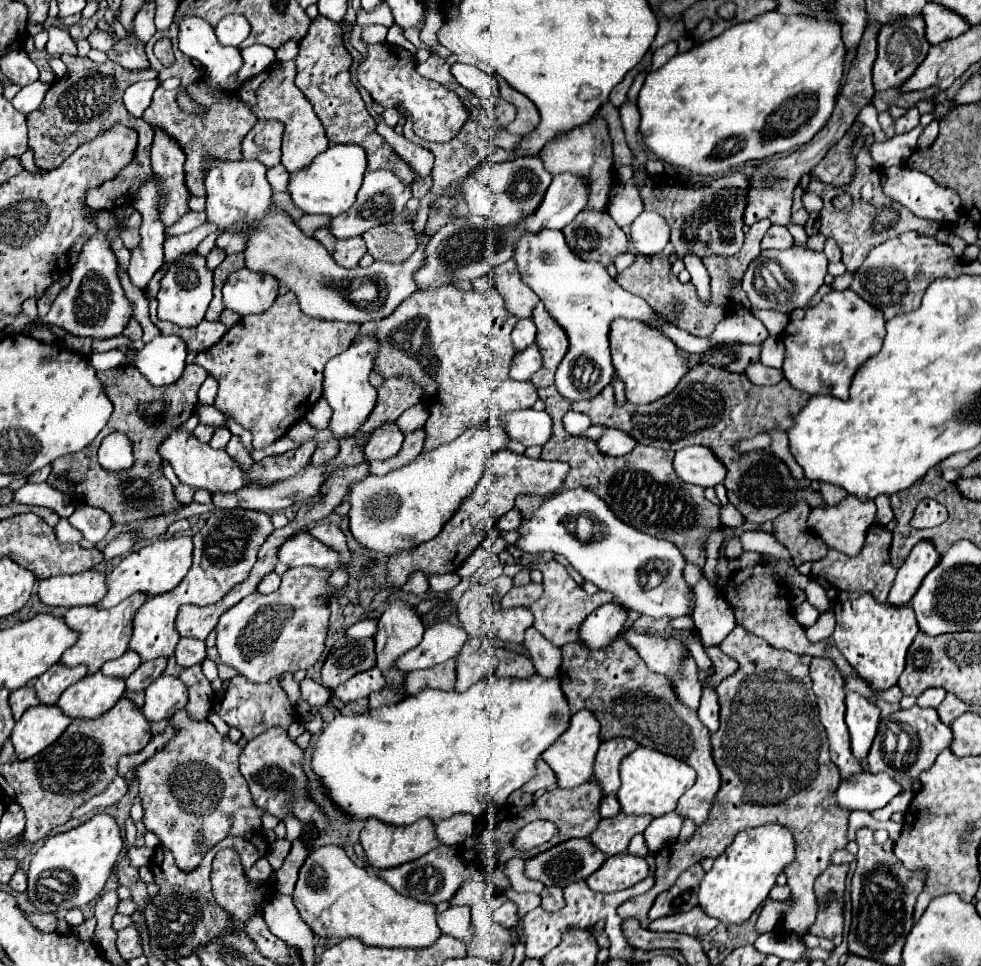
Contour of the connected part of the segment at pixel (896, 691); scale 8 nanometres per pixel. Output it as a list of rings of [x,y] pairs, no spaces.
[[[890,686],[888,690],[880,690],[878,698],[882,698],[884,702],[890,702],[890,704],[898,704],[900,698],[902,698],[902,692],[898,686]]]

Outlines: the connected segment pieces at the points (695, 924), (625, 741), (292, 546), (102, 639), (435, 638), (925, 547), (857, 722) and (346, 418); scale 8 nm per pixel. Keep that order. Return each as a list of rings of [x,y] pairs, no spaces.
[[[694,906],[690,912],[680,912],[680,914],[670,914],[658,920],[650,922],[650,930],[656,932],[684,932],[692,936],[706,934],[714,930],[720,924],[720,920],[708,916],[700,906]]]
[[[610,738],[600,744],[594,778],[600,782],[604,794],[616,792],[616,778],[620,778],[620,762],[638,748],[638,742],[632,738]]]
[[[300,532],[284,542],[278,554],[280,562],[290,566],[318,566],[328,572],[336,572],[340,562],[340,552],[322,544],[320,540],[312,538],[308,532]]]
[[[138,592],[132,594],[132,598],[116,604],[114,608],[98,608],[98,606],[76,606],[70,608],[64,614],[66,624],[72,630],[80,632],[78,642],[66,650],[66,654],[62,656],[62,662],[66,666],[76,666],[76,664],[86,664],[88,666],[88,674],[96,672],[102,668],[104,662],[122,656],[128,650],[128,642],[132,636],[132,622],[134,622],[134,614],[138,612],[138,608],[148,600],[148,594]]]
[[[436,622],[426,628],[422,642],[396,662],[396,668],[404,672],[432,668],[450,658],[456,658],[466,640],[468,634],[460,626],[450,622]]]
[[[930,540],[918,542],[912,548],[906,562],[900,566],[894,586],[888,594],[888,602],[892,602],[892,604],[910,602],[912,594],[916,594],[916,590],[920,588],[924,574],[928,574],[928,570],[932,570],[932,566],[936,566],[938,560],[940,560],[940,554],[938,554],[934,542],[930,542]]]
[[[848,692],[848,696],[846,696],[846,724],[850,730],[852,754],[858,762],[864,762],[864,758],[868,756],[868,750],[870,750],[872,740],[878,730],[878,722],[880,722],[878,706],[856,692]]]
[[[364,334],[354,344],[350,344],[348,350],[334,356],[324,368],[324,398],[334,408],[328,428],[334,430],[336,438],[354,436],[358,432],[358,426],[368,418],[368,414],[374,408],[376,388],[370,386],[368,376],[374,368],[378,352],[380,352],[380,342],[376,338],[372,338],[370,334]]]

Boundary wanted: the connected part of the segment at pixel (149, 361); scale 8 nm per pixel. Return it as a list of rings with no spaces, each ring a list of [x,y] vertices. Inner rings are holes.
[[[156,336],[140,352],[134,366],[154,384],[170,386],[174,384],[186,368],[188,346],[180,336]]]

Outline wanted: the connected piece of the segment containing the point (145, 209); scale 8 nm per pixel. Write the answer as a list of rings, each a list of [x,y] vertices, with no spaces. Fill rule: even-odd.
[[[156,176],[144,190],[140,190],[140,198],[136,198],[134,208],[142,212],[142,226],[140,226],[140,236],[142,242],[138,248],[132,250],[130,266],[128,266],[128,276],[132,284],[140,290],[146,288],[150,278],[156,274],[156,270],[164,262],[164,224],[160,222],[160,214],[156,210],[158,202],[158,190],[156,190]]]

